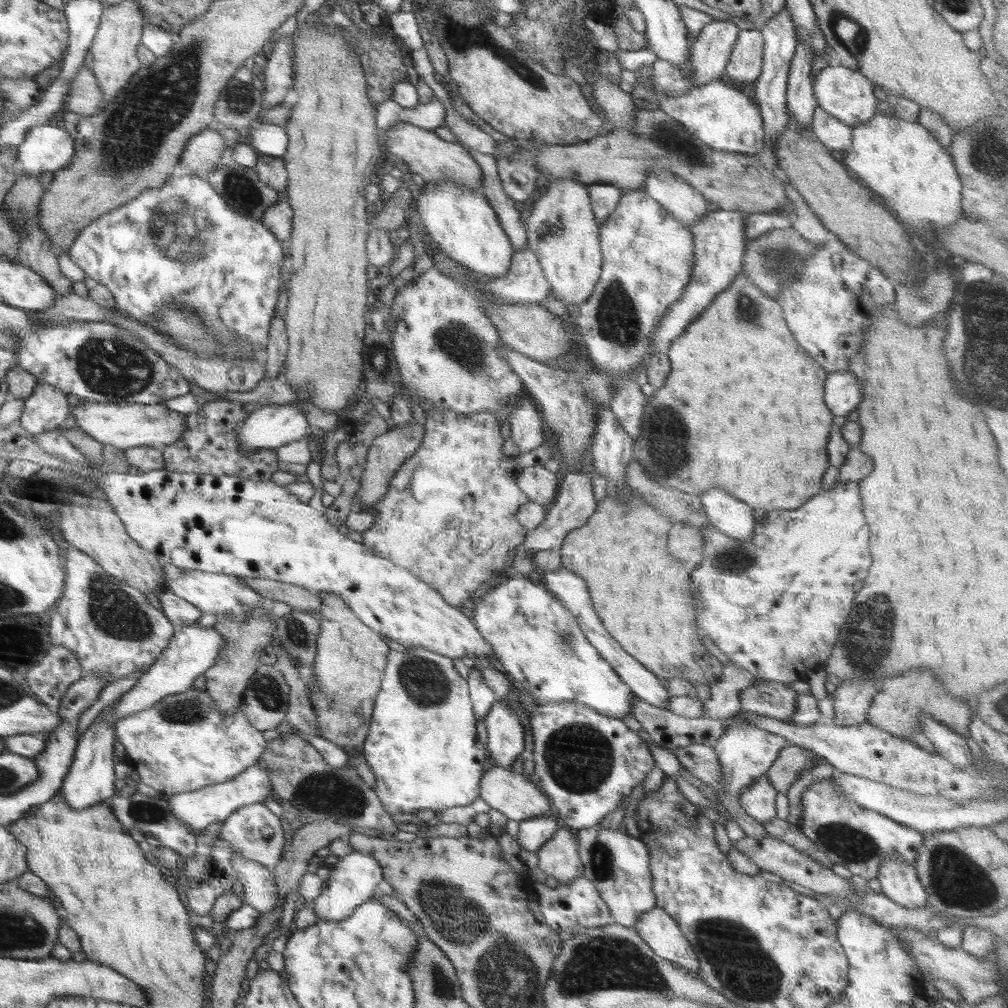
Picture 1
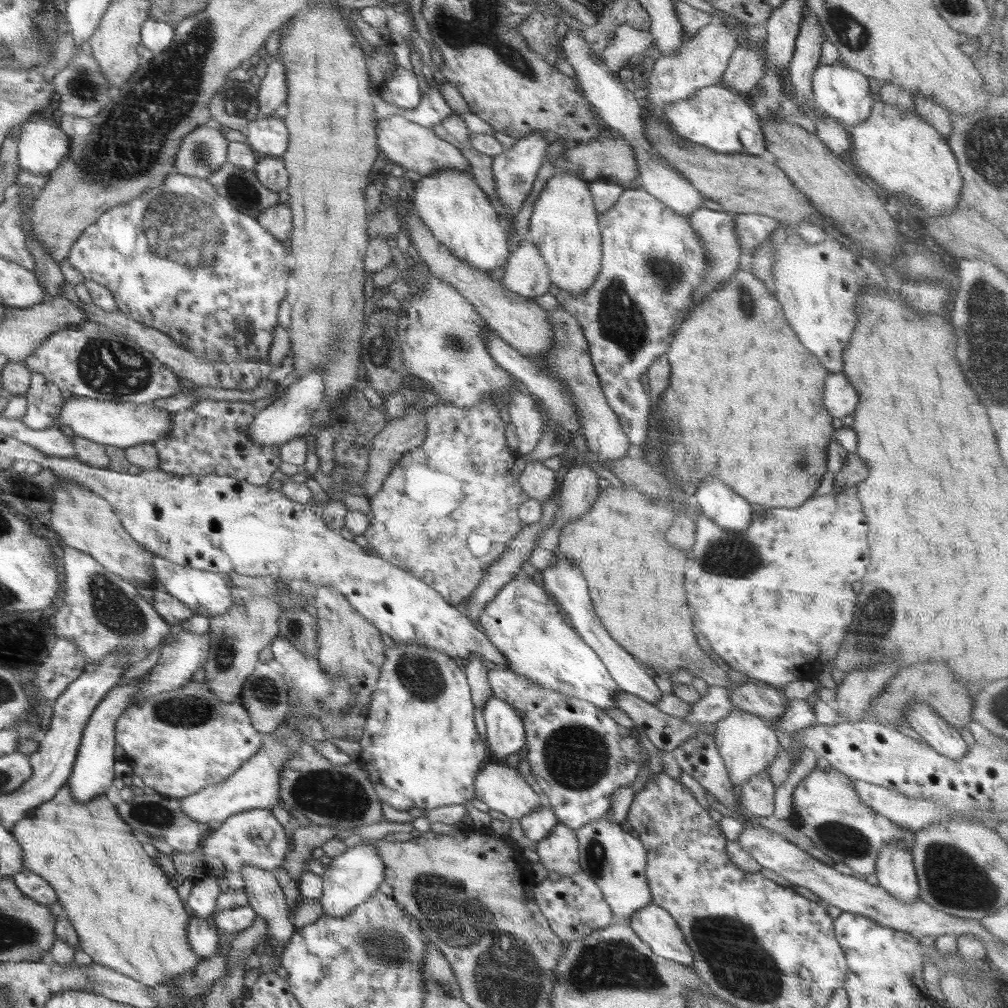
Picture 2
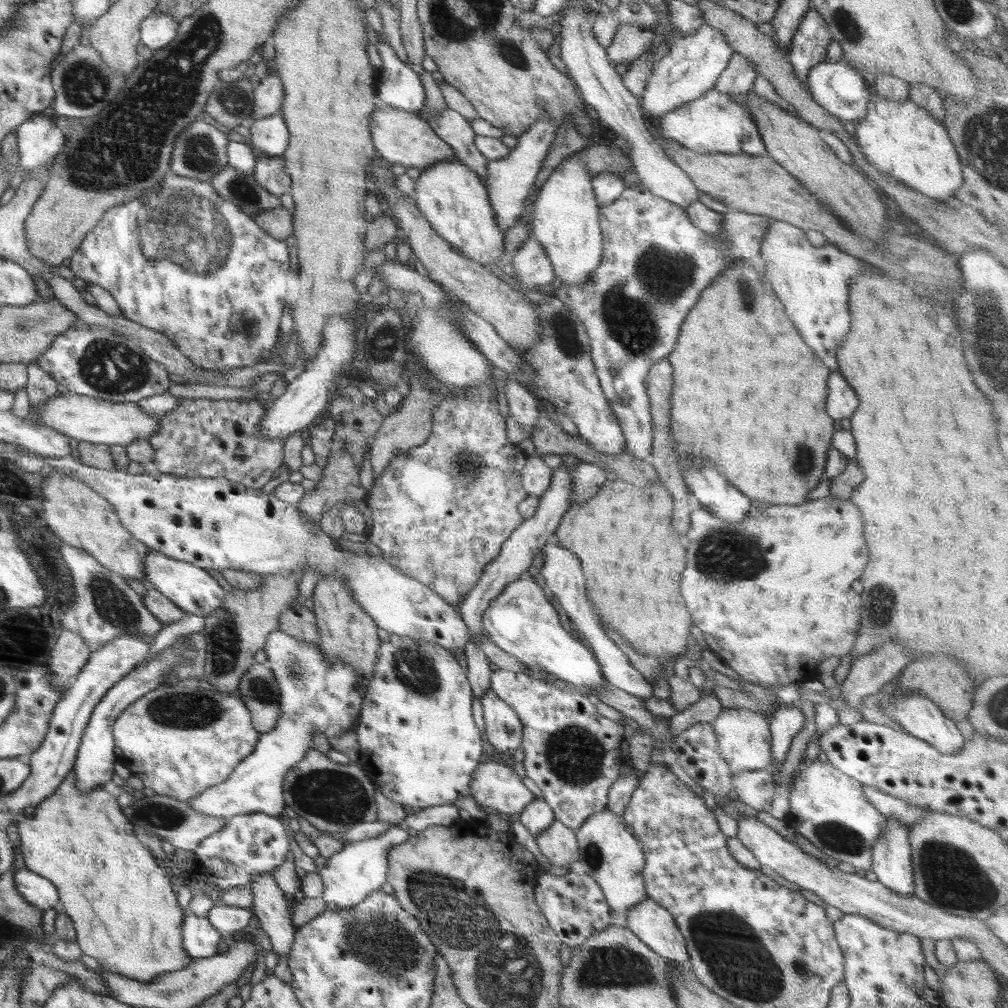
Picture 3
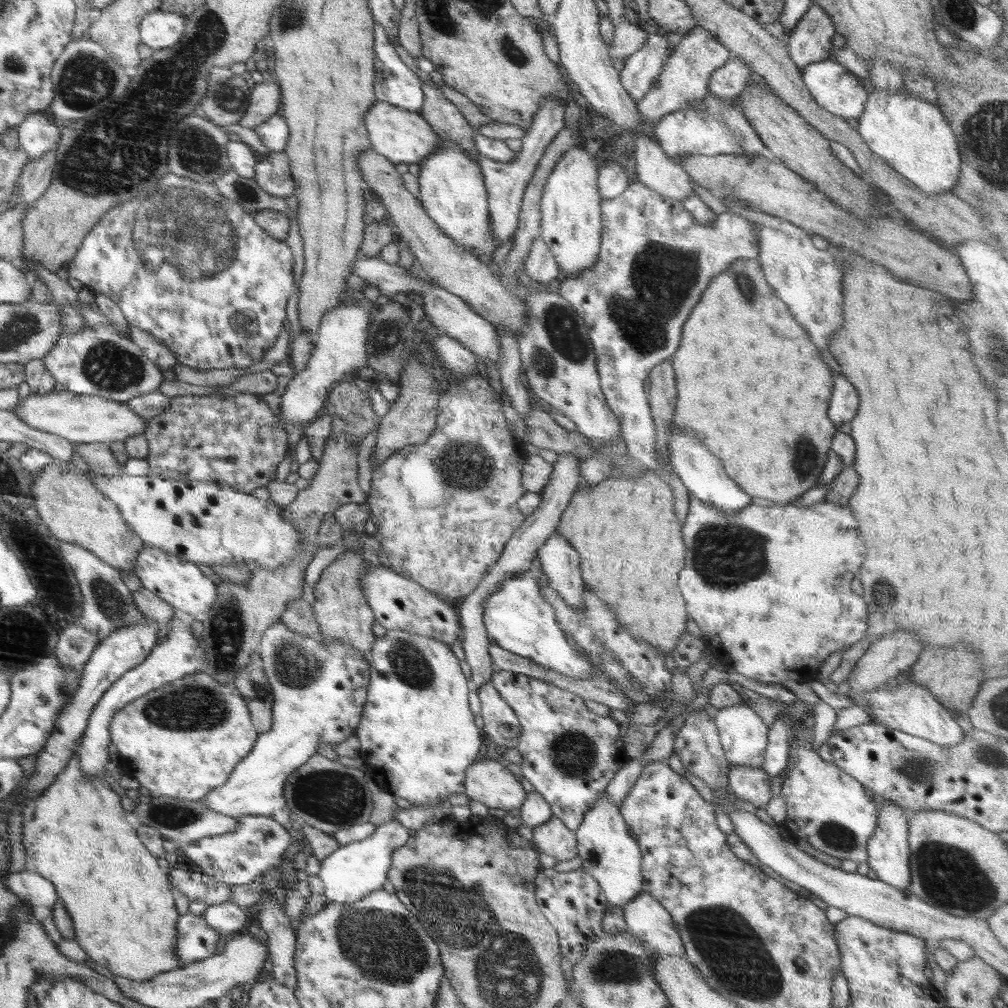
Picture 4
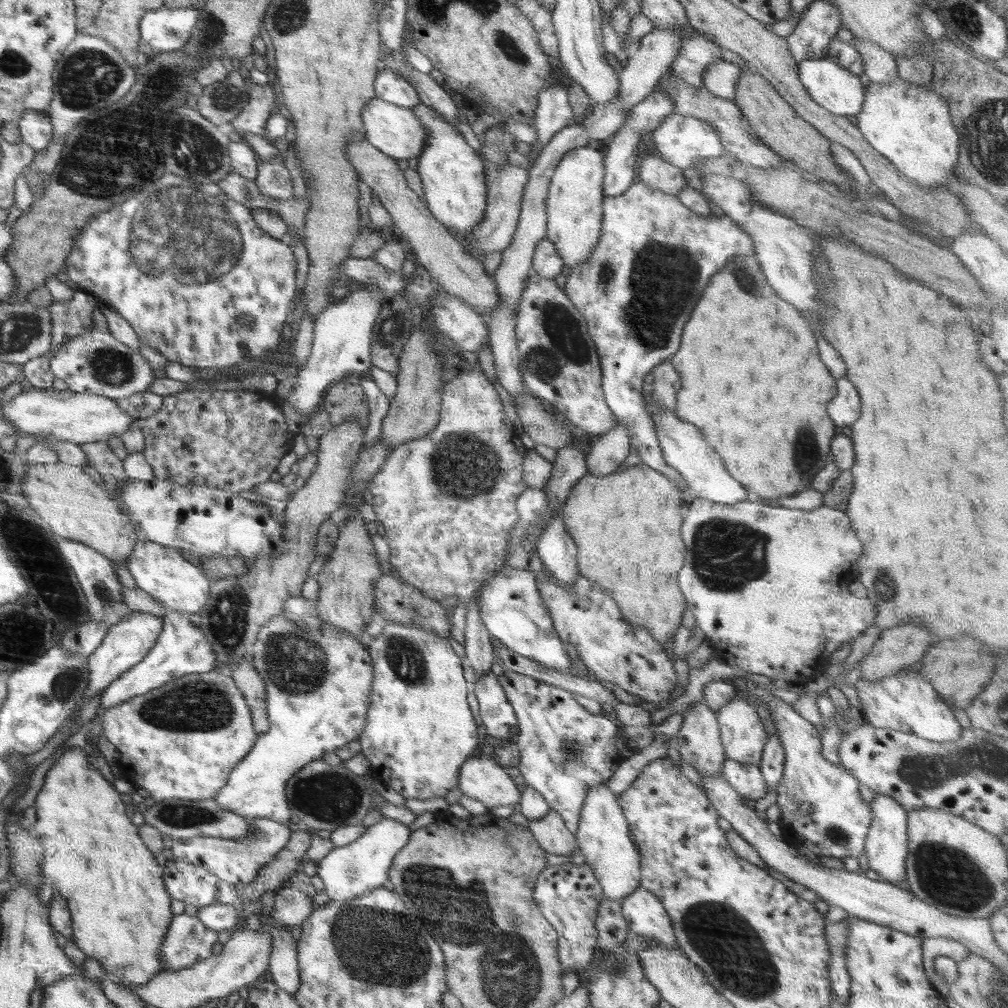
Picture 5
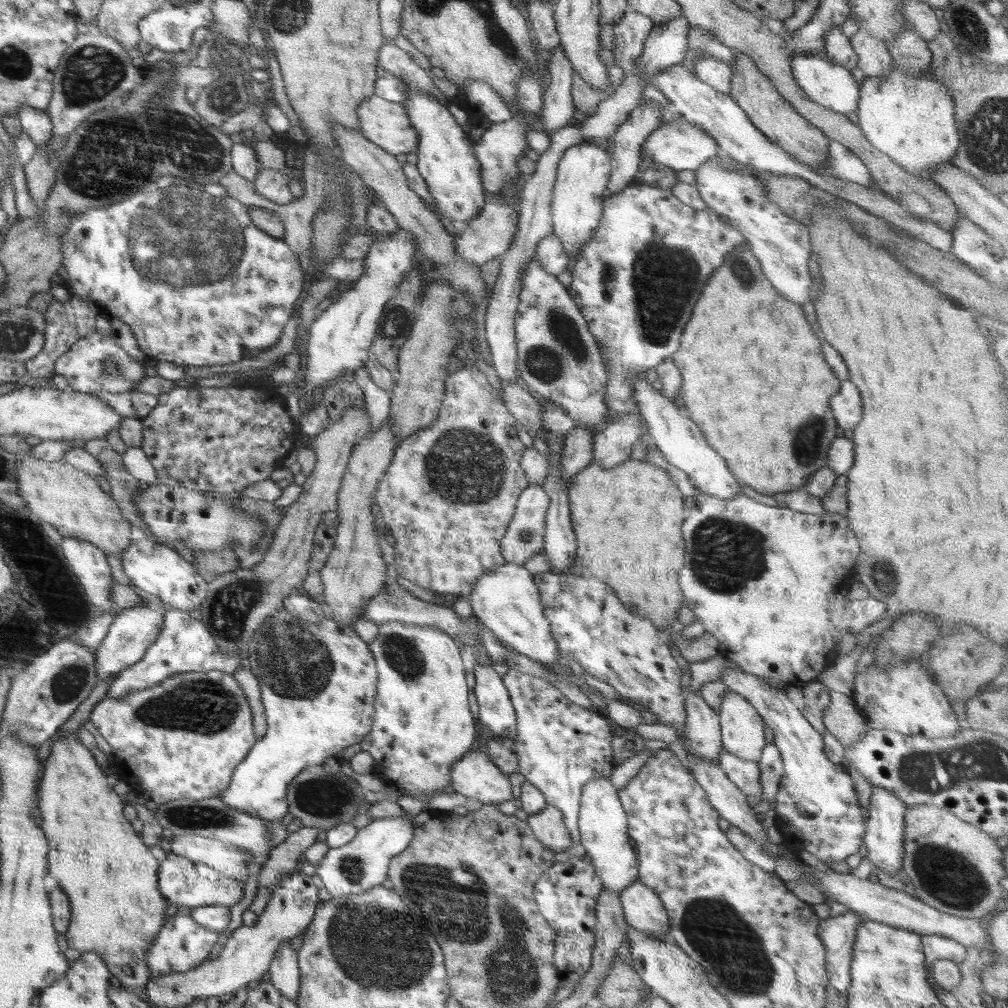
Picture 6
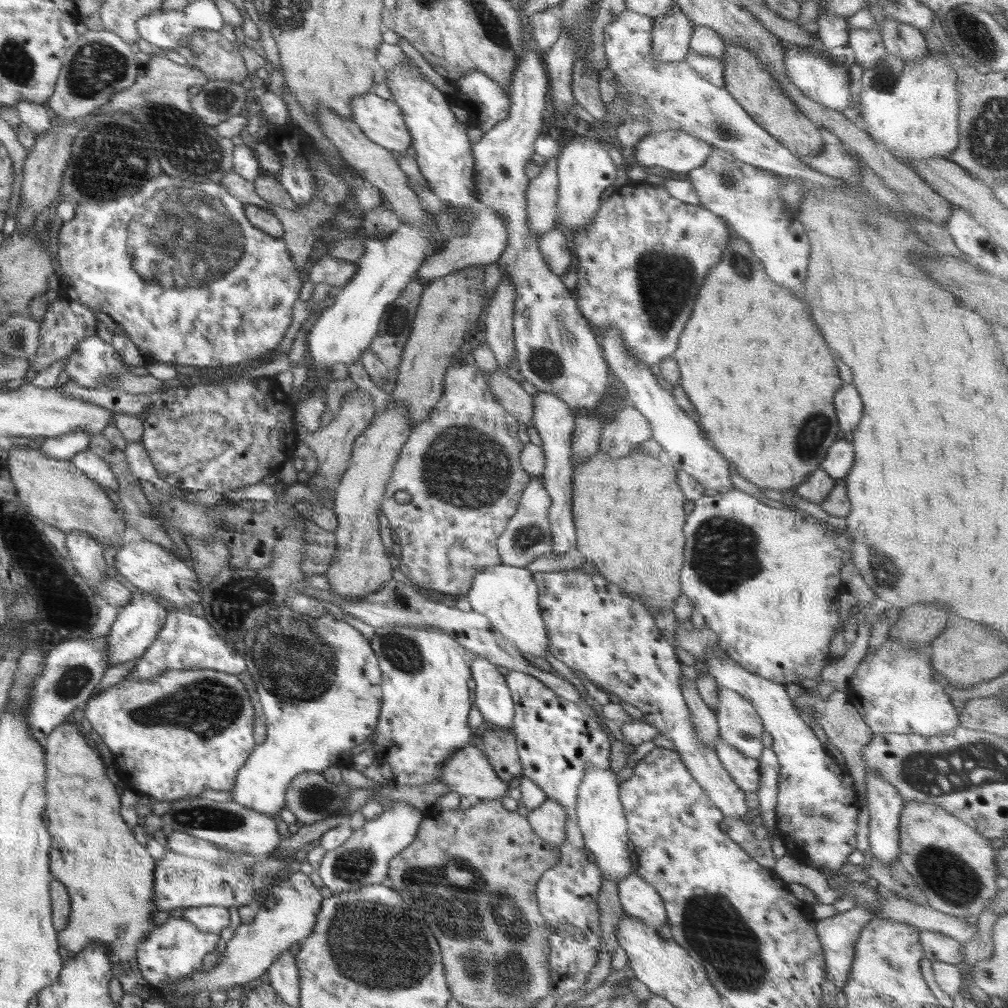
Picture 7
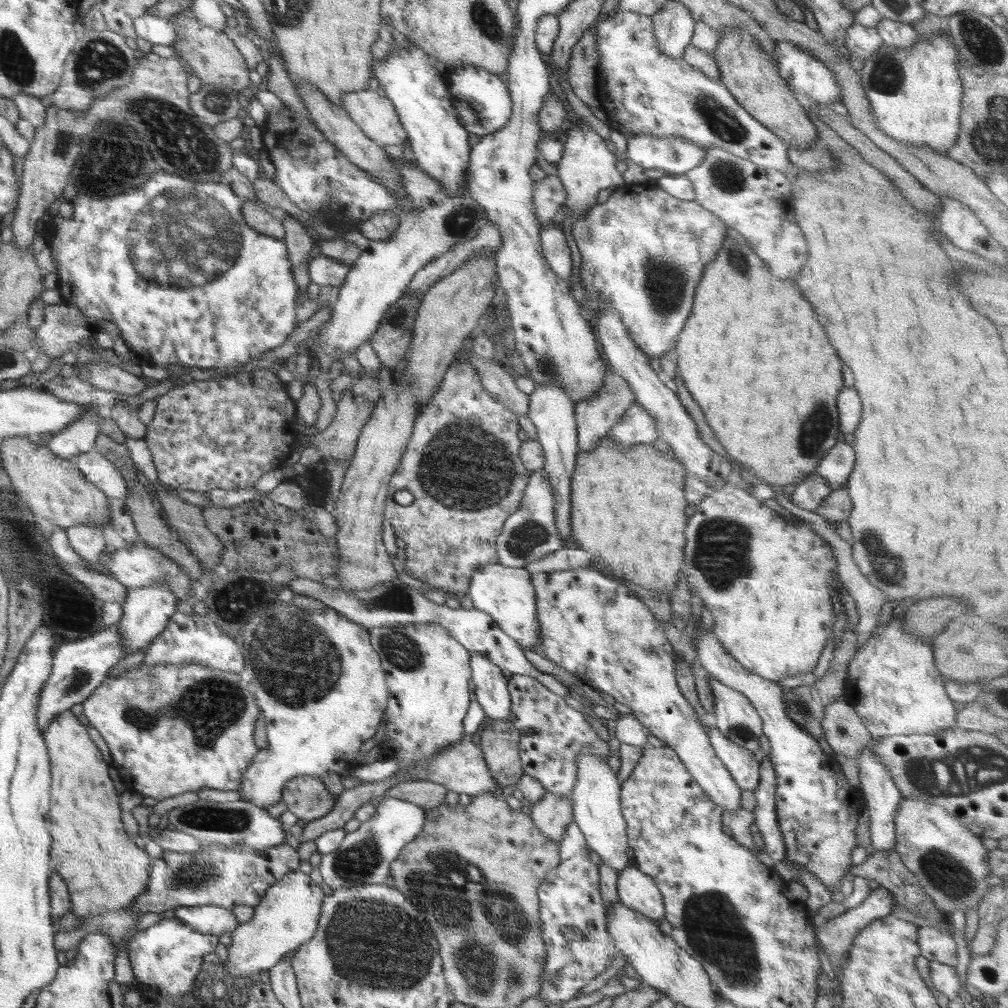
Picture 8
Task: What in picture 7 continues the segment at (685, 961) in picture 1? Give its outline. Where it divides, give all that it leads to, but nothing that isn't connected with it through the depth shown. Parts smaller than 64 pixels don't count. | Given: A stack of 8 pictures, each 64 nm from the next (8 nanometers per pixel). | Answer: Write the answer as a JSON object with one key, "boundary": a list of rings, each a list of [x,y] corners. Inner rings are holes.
{"boundary":[[[636,872],[620,880],[617,889],[622,908],[630,918],[656,930],[667,923],[665,904],[656,888]]]}

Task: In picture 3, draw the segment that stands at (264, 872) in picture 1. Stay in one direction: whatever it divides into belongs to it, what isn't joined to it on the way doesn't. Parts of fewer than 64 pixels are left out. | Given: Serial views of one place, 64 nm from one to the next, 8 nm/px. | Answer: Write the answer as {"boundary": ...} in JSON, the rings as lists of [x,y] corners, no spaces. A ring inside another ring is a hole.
{"boundary":[[[271,872],[254,873],[252,881],[248,886],[252,890],[252,902],[255,918],[258,919],[259,927],[268,934],[272,943],[273,974],[280,980],[290,984],[292,981],[292,972],[288,968],[288,953],[294,944],[294,935],[296,928],[288,912],[288,904],[284,899],[284,893],[274,880]]]}

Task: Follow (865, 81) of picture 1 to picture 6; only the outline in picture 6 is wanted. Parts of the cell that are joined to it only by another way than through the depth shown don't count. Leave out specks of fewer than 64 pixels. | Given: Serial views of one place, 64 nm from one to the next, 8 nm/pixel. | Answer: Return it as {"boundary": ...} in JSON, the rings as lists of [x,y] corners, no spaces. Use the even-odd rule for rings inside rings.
{"boundary":[[[809,54],[809,56],[793,56],[791,63],[793,69],[793,78],[803,92],[817,104],[820,104],[827,110],[847,115],[856,112],[860,101],[861,82],[854,79],[854,76],[846,68],[833,64],[826,56],[822,54]]]}

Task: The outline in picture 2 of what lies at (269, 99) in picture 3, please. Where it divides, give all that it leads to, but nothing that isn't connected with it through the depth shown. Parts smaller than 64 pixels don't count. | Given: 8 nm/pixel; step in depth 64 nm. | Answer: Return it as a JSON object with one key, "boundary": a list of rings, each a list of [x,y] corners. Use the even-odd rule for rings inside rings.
{"boundary":[[[267,60],[266,76],[258,88],[259,118],[268,118],[287,100],[286,68],[280,60]]]}

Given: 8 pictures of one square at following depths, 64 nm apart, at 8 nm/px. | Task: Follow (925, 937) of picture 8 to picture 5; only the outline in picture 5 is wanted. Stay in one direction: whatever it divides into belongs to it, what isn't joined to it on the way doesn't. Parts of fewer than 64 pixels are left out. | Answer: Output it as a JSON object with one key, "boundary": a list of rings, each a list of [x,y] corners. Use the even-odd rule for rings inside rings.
{"boundary":[[[936,937],[922,939],[923,968],[929,979],[935,973],[934,959],[939,956],[948,956],[956,962],[964,960],[971,952],[961,942],[953,938]]]}

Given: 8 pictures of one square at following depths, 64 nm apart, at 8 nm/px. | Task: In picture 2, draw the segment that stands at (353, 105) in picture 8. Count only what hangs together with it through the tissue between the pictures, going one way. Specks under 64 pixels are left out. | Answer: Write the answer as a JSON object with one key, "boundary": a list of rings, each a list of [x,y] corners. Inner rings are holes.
{"boundary":[[[396,114],[386,120],[377,120],[376,140],[378,148],[396,165],[415,171],[421,177],[439,174],[438,171],[454,170],[468,173],[473,178],[468,159],[460,153],[458,147],[442,140],[432,129],[410,122],[404,116]]]}

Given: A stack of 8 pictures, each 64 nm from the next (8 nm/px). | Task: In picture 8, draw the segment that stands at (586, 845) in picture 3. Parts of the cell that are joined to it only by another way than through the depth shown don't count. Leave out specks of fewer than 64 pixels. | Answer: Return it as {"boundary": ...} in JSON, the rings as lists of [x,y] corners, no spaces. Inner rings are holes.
{"boundary":[[[580,752],[578,760],[578,778],[574,784],[572,803],[573,821],[583,832],[587,848],[593,850],[602,858],[603,864],[608,864],[612,870],[620,872],[632,862],[628,860],[628,839],[626,821],[621,811],[621,782],[618,775],[608,766],[607,762],[600,762],[590,752]]]}

